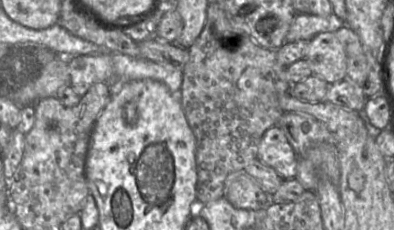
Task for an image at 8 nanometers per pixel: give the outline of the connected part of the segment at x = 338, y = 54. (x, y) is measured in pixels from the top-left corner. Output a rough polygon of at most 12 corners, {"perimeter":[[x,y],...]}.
{"perimeter":[[335,32],[308,41],[304,59],[329,85],[347,78],[347,55]]}

